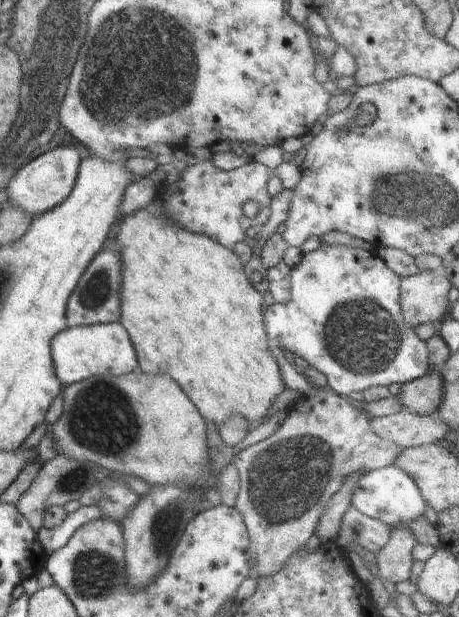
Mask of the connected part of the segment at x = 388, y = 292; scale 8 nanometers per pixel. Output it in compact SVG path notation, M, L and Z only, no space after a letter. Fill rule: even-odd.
M321 244L319 249L303 254L299 265L292 268L290 290L287 303L271 305L264 311L265 333L272 345L287 349L325 375L336 395L348 398L350 393L371 387L406 384L433 370L428 361L426 341L420 339L401 313L400 278L373 251Z

